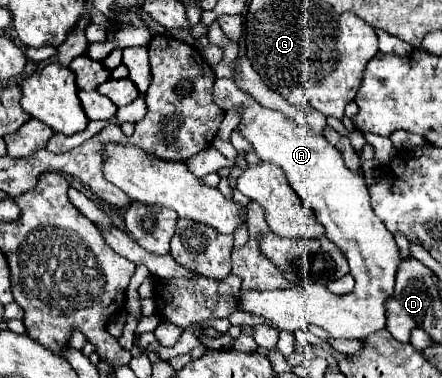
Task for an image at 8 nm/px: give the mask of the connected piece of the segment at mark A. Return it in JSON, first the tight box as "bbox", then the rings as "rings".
{"bbox":[214,79,400,339],"rings":[[[216,79],[214,101],[220,109],[238,109],[242,121],[238,129],[252,143],[262,161],[270,161],[284,171],[290,187],[300,199],[314,211],[316,219],[324,225],[326,237],[346,255],[350,263],[350,275],[356,279],[356,287],[350,295],[331,293],[321,283],[306,283],[284,291],[238,291],[236,309],[258,315],[276,329],[298,331],[304,329],[304,321],[310,321],[330,337],[364,339],[386,327],[386,299],[394,289],[394,275],[400,263],[400,253],[394,237],[384,227],[384,221],[374,215],[370,205],[368,185],[362,171],[350,171],[338,149],[326,141],[324,135],[314,133],[306,125],[298,125],[278,111],[258,105],[252,95],[236,87],[232,79]]]}

